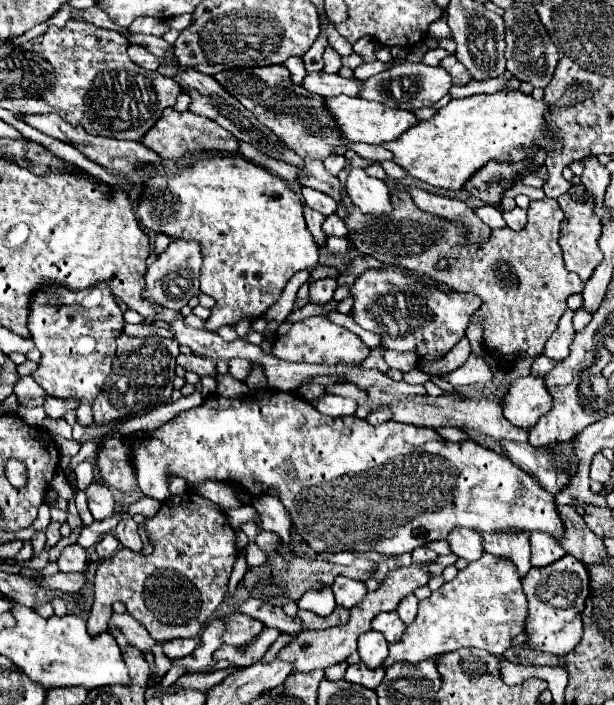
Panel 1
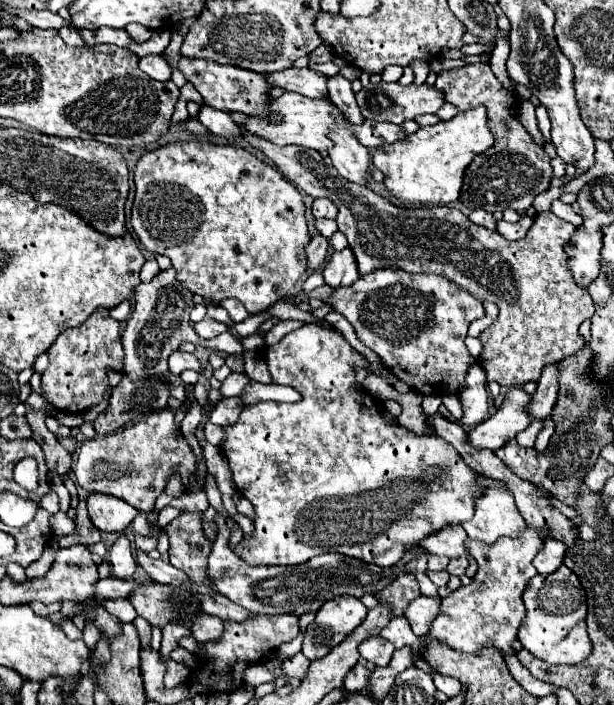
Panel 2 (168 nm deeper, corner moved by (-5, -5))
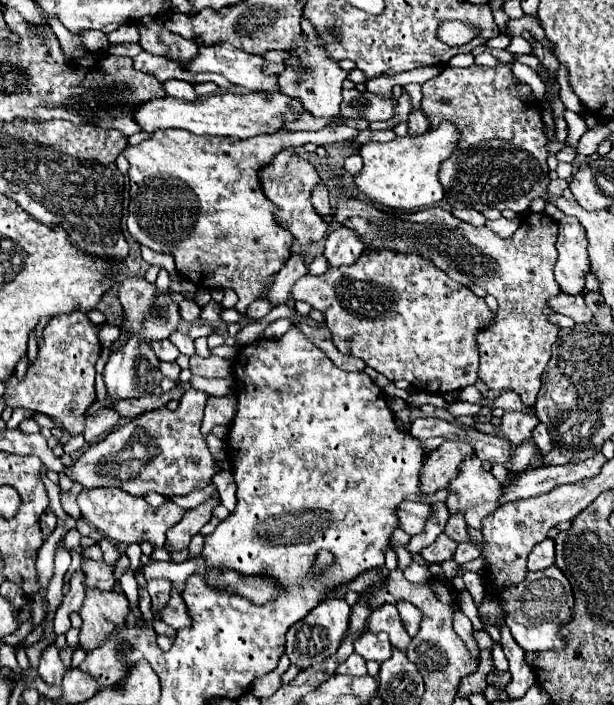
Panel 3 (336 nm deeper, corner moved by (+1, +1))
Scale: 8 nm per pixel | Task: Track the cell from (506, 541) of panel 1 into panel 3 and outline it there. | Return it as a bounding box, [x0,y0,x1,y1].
[446,457,504,529]

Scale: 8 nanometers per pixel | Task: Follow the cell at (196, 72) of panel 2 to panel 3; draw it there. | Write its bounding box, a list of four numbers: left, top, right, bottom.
[140,19,198,69]

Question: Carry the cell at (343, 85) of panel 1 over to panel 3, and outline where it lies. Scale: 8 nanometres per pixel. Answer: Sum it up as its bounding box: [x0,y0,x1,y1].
[188,43,280,91]

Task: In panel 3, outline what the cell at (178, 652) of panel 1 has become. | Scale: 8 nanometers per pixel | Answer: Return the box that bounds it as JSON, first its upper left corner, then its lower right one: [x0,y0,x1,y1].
[148,579,172,621]

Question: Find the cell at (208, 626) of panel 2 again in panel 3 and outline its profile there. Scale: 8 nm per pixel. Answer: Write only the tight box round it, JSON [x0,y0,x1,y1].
[162,587,192,629]

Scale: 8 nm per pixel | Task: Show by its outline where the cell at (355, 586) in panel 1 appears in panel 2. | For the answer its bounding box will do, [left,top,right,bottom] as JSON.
[302,595,366,661]

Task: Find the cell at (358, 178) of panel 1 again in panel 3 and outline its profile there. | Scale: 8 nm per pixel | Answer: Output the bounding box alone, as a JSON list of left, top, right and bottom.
[280,35,348,129]

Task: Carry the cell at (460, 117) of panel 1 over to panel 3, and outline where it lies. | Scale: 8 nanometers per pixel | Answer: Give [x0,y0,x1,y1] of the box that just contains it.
[356,121,460,211]

